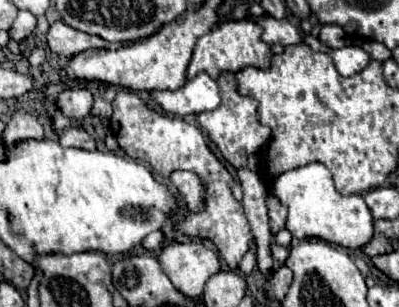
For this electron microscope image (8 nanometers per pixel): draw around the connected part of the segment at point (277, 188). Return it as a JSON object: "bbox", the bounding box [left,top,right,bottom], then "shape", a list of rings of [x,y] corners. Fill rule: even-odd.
{"bbox":[269,163,373,249],"shape":[[[323,163],[289,169],[269,181],[273,197],[287,207],[285,227],[295,239],[317,237],[347,249],[361,249],[373,235],[373,217],[361,195],[343,197],[333,187],[331,171]]]}

